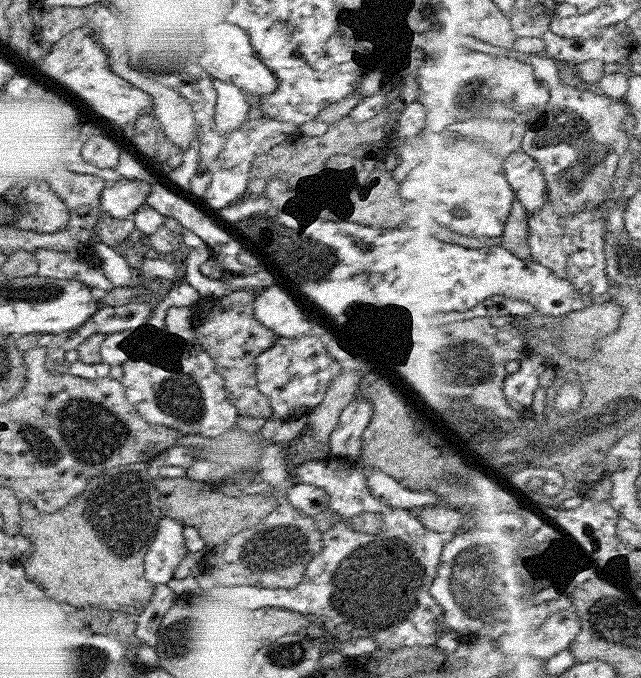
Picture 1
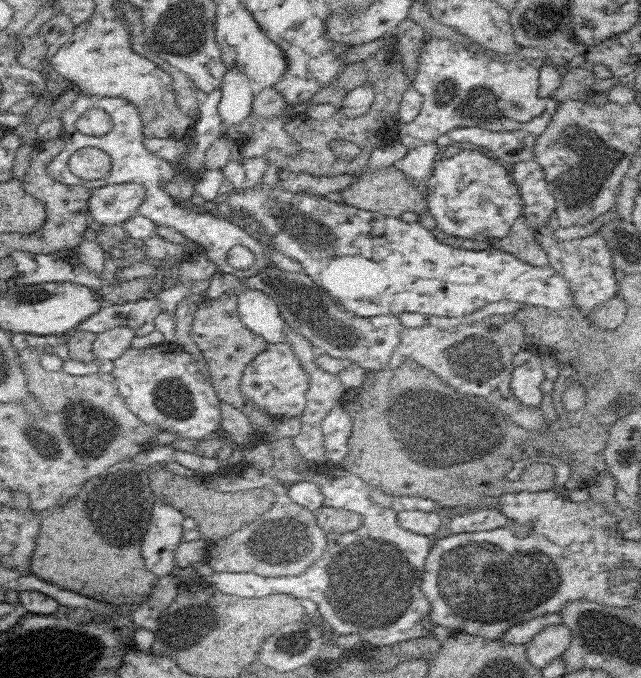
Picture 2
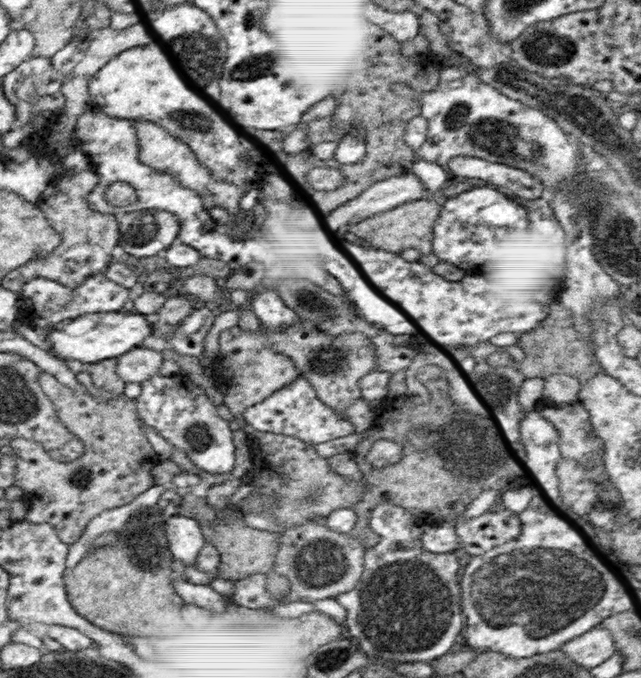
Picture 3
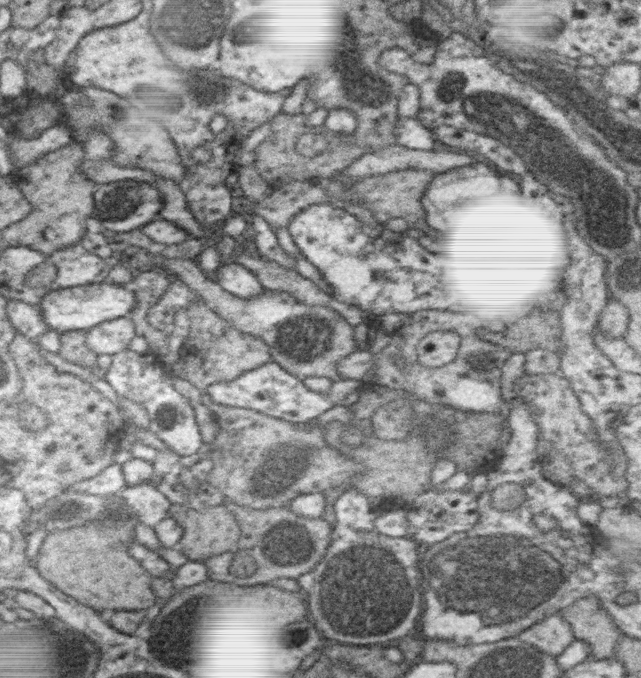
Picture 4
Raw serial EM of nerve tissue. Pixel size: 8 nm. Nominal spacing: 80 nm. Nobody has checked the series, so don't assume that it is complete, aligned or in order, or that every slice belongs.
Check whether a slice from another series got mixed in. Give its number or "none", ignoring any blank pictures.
none

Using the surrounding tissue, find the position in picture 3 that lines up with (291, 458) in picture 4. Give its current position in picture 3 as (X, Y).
(322, 480)

